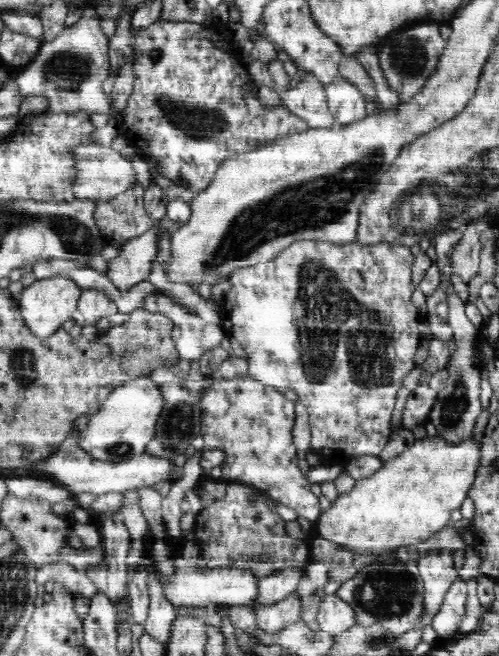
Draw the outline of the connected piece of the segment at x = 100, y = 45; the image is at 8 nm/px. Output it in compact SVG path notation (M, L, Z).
M86 7L78 22L65 26L50 42L42 42L37 60L12 77L20 101L33 94L46 93L54 111L88 110L108 116L117 125L121 112L112 94L106 94L102 87L112 71L110 44L102 26L102 15L96 9Z

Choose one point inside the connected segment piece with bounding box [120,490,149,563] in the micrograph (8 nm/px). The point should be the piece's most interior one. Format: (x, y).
(137, 525)

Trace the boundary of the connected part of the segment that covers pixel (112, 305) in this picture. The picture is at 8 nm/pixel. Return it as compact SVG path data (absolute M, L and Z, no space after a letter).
M90 287L83 289L73 317L80 326L95 325L100 317L108 317L117 312L119 312L118 305L108 293L96 287Z

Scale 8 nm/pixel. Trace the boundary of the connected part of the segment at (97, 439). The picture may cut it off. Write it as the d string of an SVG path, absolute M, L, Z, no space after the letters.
M144 377L128 382L127 385L115 389L112 396L104 402L102 410L92 420L88 420L84 431L78 434L80 445L94 455L97 459L110 462L118 462L130 458L133 454L142 452L148 448L148 444L156 436L156 426L160 416L168 406L168 397L164 392L164 385L151 377Z

